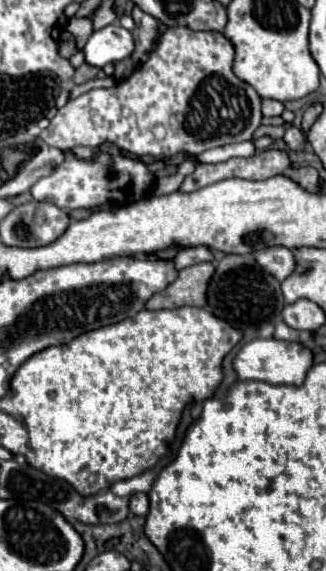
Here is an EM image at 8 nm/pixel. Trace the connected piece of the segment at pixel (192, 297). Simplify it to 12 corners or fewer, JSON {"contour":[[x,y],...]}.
{"contour":[[212,263],[180,269],[146,309],[204,307]]}

